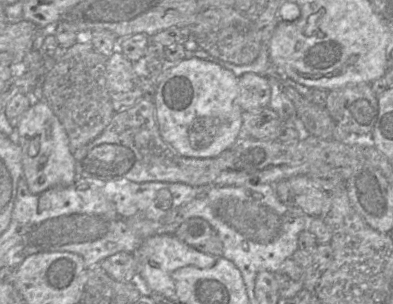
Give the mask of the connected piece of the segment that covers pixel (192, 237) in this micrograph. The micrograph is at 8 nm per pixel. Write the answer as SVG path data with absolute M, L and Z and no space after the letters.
M193 217L186 220L173 235L198 251L209 255L222 256L222 242L213 226L203 218Z

